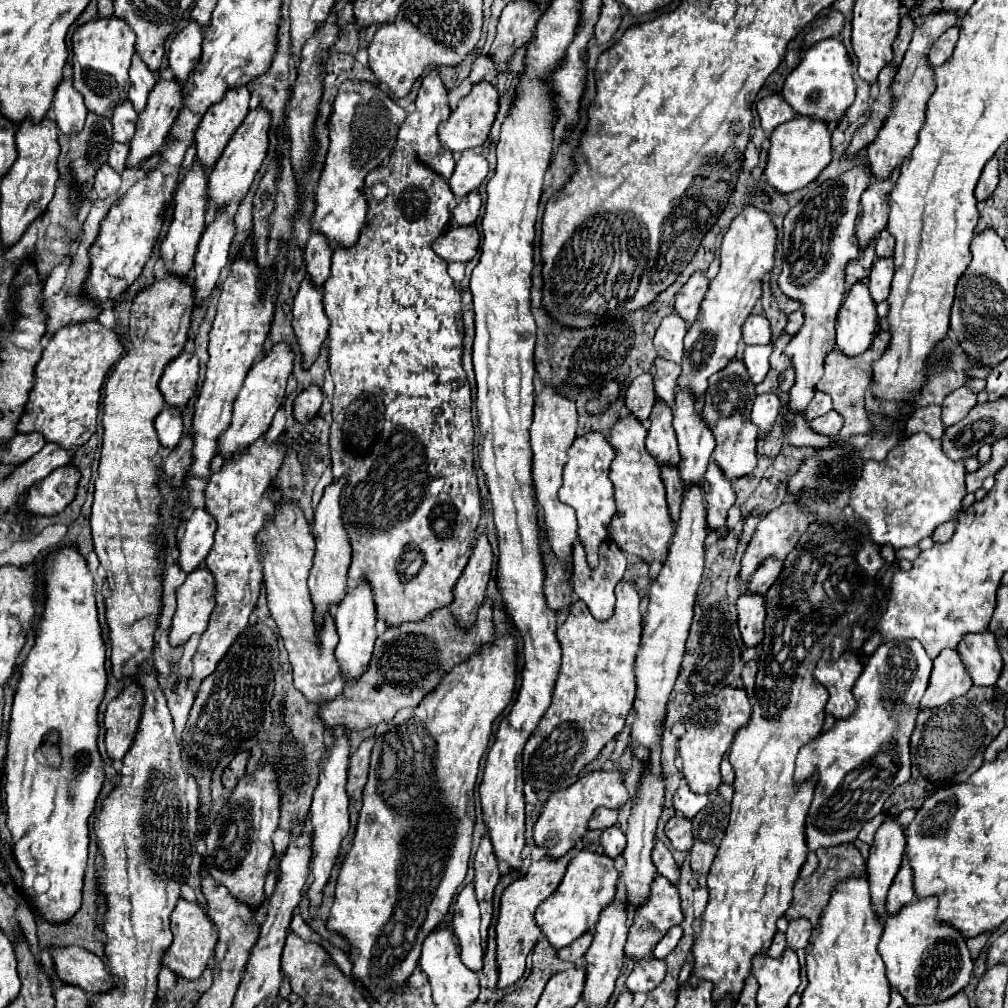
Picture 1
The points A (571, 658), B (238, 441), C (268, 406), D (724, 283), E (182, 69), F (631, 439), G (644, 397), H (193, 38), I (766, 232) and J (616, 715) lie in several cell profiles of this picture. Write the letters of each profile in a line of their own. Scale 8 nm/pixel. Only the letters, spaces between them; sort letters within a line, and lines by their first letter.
A J
B C
D I
E H
F
G

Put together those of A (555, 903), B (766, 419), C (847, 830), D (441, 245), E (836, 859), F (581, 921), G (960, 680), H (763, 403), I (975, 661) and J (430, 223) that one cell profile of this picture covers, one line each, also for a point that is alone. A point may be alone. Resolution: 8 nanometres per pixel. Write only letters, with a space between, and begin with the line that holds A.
A F
B H
C
D
E
G
I
J

